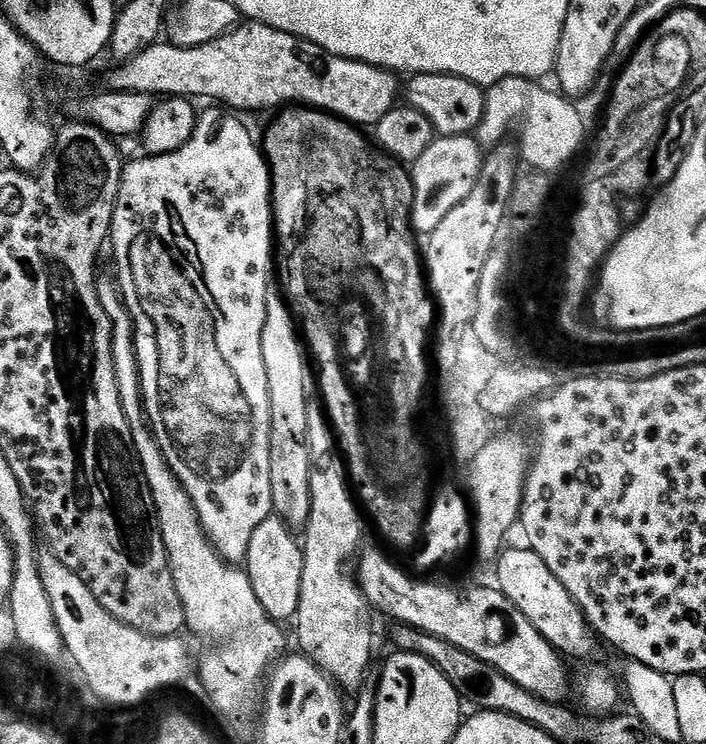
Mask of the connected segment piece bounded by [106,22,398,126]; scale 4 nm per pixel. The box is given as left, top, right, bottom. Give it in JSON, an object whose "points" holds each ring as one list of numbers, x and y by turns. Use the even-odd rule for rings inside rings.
{"points":[[241,22,222,38,206,42,206,46,179,48,167,42,157,42,139,52,134,58,117,63,115,67,108,76,107,91,133,92,153,98,201,96,202,99,208,100,204,102,215,102,240,114,264,112,267,108,280,110,285,106,307,106,328,112,332,116,339,116,349,124,375,126,398,104,397,73,366,62,335,56,322,50,322,46,314,42,259,22]]}

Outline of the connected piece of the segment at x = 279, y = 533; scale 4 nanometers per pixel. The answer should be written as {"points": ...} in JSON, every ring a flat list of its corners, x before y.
{"points":[[275,514,268,517,266,522,262,522,262,526,258,526,258,530,254,530,254,534,248,543,248,558,246,561,246,571,250,578,250,586,254,588,254,595,258,598,258,602,262,604,262,610,266,610,266,614,272,620,277,622,291,621,295,617,298,610,298,598,302,590,302,566,304,565,304,549,301,541,294,537,293,529,283,524]]}

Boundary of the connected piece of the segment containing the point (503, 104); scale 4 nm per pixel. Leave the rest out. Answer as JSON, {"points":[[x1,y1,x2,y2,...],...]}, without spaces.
{"points":[[511,76,491,85,486,92,486,106,482,122,474,133,485,149,492,149,506,140,508,131,520,124,519,155,529,169,545,174,556,174,563,164,576,156,584,144,584,120,573,101,559,91,543,88,543,83]]}

